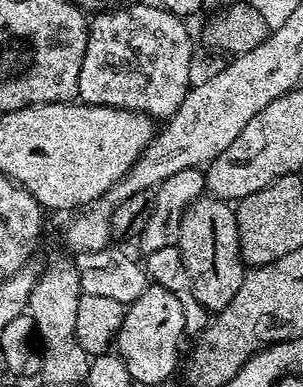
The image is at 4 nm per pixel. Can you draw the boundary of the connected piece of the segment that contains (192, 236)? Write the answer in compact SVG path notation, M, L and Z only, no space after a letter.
M211 194L199 196L182 218L178 250L190 274L191 299L212 314L230 306L230 298L238 294L238 286L242 286L246 271L246 265L240 259L235 207L229 201L218 200Z

